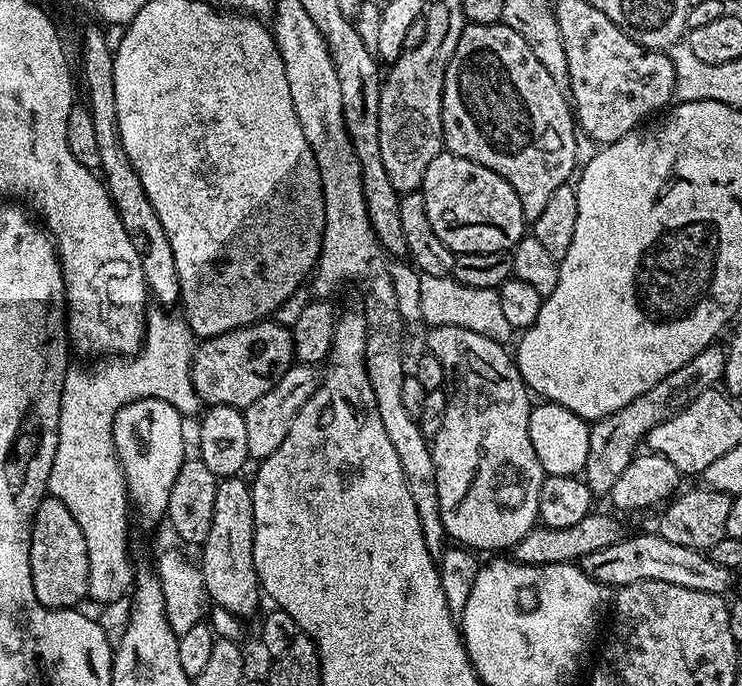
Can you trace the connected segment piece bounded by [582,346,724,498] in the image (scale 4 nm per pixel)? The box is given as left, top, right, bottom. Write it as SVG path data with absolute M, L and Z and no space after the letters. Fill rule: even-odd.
M713 346L702 350L686 366L674 370L666 378L662 378L653 388L637 394L625 408L619 409L611 417L612 429L605 434L604 440L592 438L589 442L589 452L582 471L582 479L588 485L593 497L607 497L611 493L614 482L626 470L626 466L637 451L636 443L641 443L642 437L662 420L667 420L674 412L685 408L700 392L715 389L721 383L724 374L724 352Z

